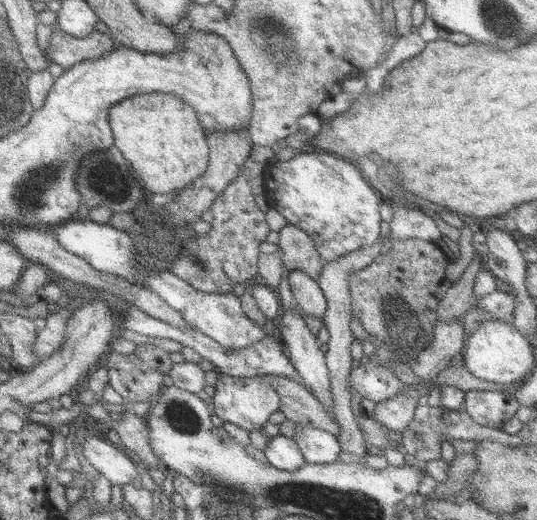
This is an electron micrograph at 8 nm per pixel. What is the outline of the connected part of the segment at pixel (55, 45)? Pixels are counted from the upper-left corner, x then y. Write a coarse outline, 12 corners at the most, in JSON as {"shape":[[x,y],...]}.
{"shape":[[53,27],[44,49],[68,69],[102,57],[118,45],[108,33],[79,38]]}

